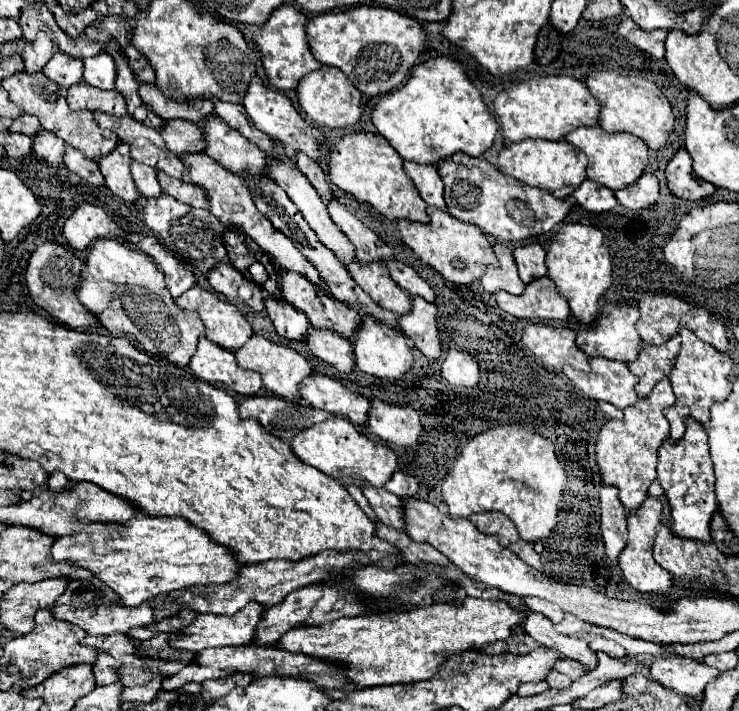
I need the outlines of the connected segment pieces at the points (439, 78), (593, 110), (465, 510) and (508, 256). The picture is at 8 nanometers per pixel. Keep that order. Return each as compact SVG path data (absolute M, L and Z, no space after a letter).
M437 56L415 66L405 86L377 102L371 120L377 132L405 160L421 164L435 164L455 152L481 156L497 134L497 122L487 110L481 92L469 82L465 66L451 56Z
M537 76L515 82L495 98L495 112L501 122L503 138L521 142L529 138L561 140L579 126L595 126L599 120L599 104L587 86L573 76Z
M503 424L473 436L463 446L455 466L443 478L441 494L449 504L449 516L453 518L467 518L475 512L497 510L513 520L521 538L527 542L537 542L549 536L543 540L543 568L563 568L567 518L559 524L557 520L565 482L567 472L555 454L553 440L519 424Z
M495 242L493 250L495 250L495 256L499 260L499 266L497 268L487 266L487 272L481 278L481 284L483 284L485 292L505 290L505 292L511 292L511 294L521 294L525 290L525 284L517 274L511 250L501 242Z

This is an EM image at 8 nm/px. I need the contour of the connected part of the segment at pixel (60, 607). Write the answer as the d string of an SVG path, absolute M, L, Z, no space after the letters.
M87 578L87 580L71 580L67 586L67 592L59 598L59 604L51 608L51 612L65 622L79 624L87 634L111 634L111 632L129 632L135 626L149 626L155 622L155 610L151 602L143 602L141 606L123 606L119 596L103 584L99 578Z

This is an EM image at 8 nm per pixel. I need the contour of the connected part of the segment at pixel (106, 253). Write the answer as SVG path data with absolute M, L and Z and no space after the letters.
M101 238L93 242L89 256L85 260L85 268L79 276L79 286L77 286L77 296L81 304L111 332L111 334L127 334L131 340L135 340L147 354L151 356L161 356L177 366L187 366L191 356L195 354L197 340L203 334L203 322L195 310L183 310L175 304L171 298L167 286L165 286L165 276L157 270L155 262L145 254L131 250L123 246L119 240L113 238Z

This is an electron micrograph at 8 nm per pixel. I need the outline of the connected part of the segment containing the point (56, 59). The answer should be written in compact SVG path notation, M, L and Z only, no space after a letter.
M57 50L53 58L45 64L43 74L49 76L53 82L57 82L61 88L69 88L71 84L83 80L83 60Z

